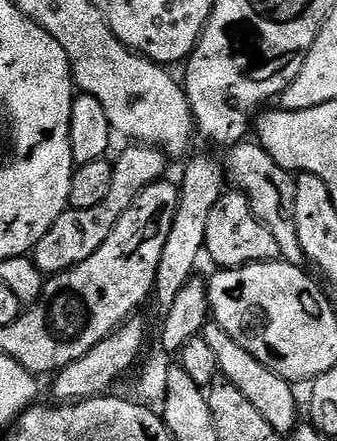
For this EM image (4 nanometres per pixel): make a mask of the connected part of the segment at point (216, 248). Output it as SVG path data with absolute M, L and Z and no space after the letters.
M236 189L222 193L207 216L204 254L208 258L210 255L221 269L242 267L248 263L276 263L281 259L281 250L275 237L271 237L269 230L253 216L253 210L245 195Z

